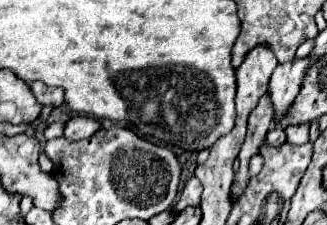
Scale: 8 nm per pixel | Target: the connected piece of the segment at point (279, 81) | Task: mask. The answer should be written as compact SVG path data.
M293 58L275 68L269 82L269 94L275 106L275 120L281 120L285 116L287 108L299 94L301 80L309 66L311 66L309 58Z

